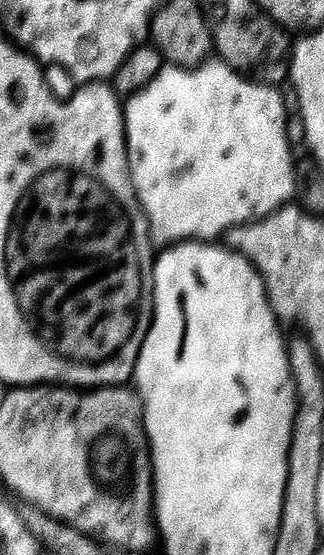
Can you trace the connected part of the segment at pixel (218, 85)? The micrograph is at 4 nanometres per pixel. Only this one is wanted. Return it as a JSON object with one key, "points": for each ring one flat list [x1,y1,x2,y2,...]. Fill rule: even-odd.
{"points":[[209,61,200,67,165,66,141,91,127,100,124,107,124,130,128,136,128,168,132,170,132,188,136,191,136,200,148,218,148,231,157,248,167,249,177,243,193,241,216,241,227,236,233,227,247,223,257,223,267,215,273,215,281,207,287,207,298,195,298,175,292,164,292,147,288,144,288,111,284,108,284,99,275,86,255,82,235,71,223,61]]}

